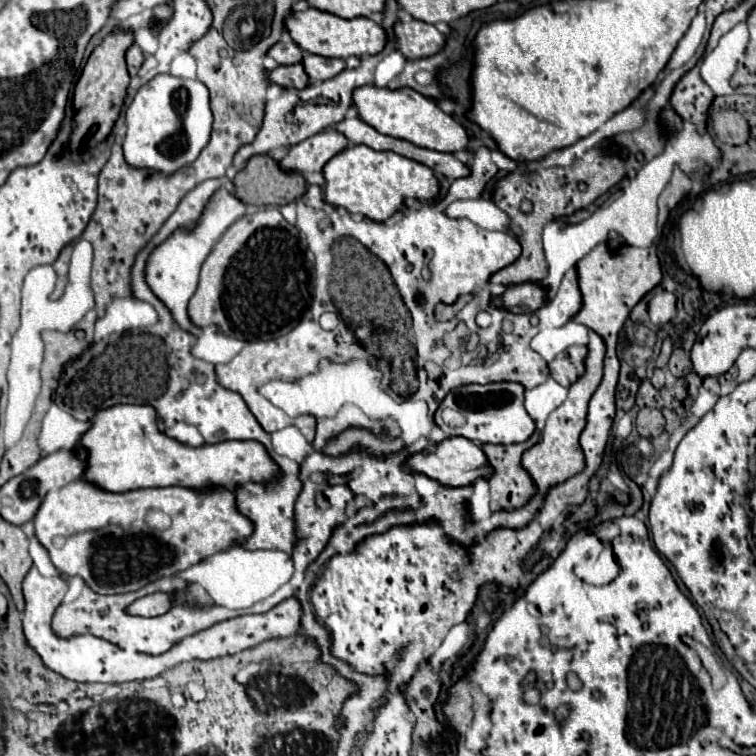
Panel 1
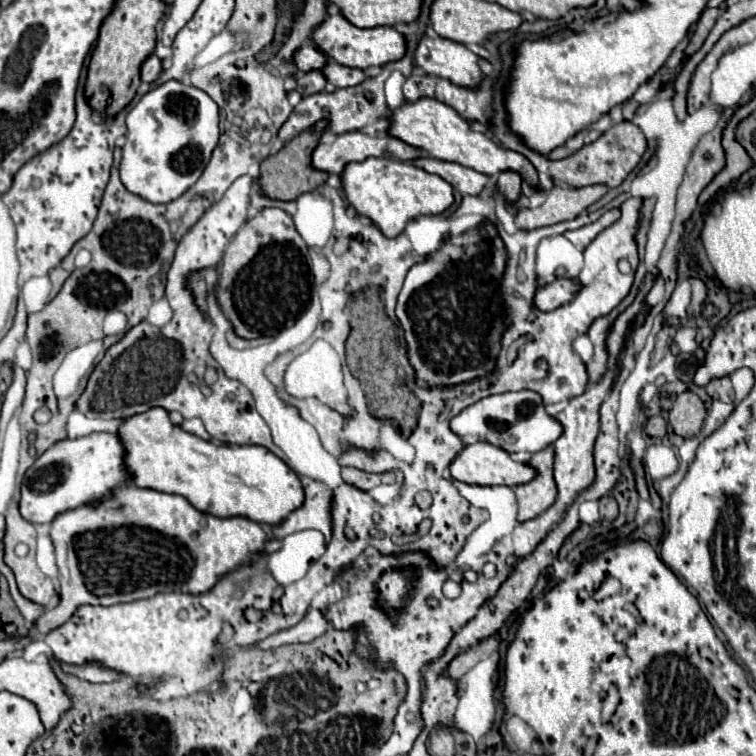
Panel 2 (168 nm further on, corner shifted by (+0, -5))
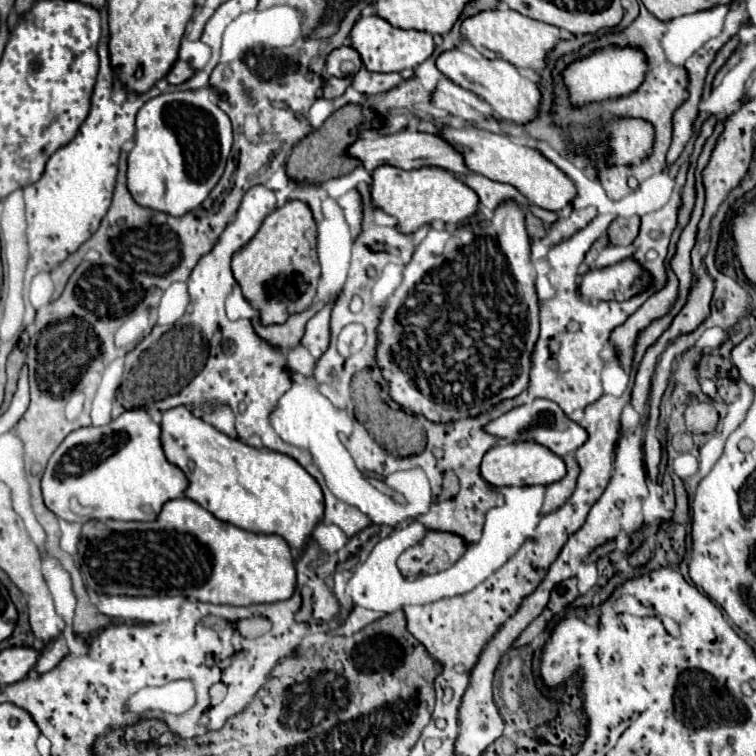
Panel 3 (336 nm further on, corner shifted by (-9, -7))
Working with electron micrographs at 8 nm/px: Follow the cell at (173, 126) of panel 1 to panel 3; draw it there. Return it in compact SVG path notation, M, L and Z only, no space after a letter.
M186 90L168 92L148 100L136 116L134 148L128 154L128 190L132 198L150 210L158 210L170 216L184 216L196 210L218 184L224 174L226 160L232 148L232 124L230 118L218 108L210 90Z

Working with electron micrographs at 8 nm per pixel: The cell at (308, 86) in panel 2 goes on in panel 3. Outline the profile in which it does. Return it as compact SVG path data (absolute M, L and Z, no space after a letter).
M352 76L342 78L331 77L322 87L323 97L328 100L333 100L344 94L346 88L351 86Z

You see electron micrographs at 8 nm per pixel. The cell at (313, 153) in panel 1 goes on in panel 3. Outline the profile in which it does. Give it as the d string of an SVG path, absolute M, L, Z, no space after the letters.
M402 130L392 136L372 136L372 138L366 136L366 138L356 140L348 148L348 152L350 152L350 156L362 160L362 166L370 172L382 164L390 164L390 166L396 166L402 170L412 170L412 168L422 168L422 166L438 166L438 168L450 170L458 178L470 172L464 162L464 156L458 150L454 150L452 144L448 144L438 134L428 134L428 132L418 132L418 130Z

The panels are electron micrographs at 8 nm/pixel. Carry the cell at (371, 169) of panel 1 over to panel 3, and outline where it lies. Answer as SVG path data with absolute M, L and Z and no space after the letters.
M382 166L372 172L372 200L378 208L398 218L398 228L404 234L416 232L420 226L434 220L458 224L478 212L478 194L466 186L452 172L436 166L422 166L416 170L400 170Z

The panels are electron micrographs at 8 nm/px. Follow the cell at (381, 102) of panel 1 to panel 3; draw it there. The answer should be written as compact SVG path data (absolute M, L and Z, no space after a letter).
M444 126L440 136L446 142L454 144L454 148L458 148L458 152L462 152L462 156L466 158L466 164L472 172L478 172L496 182L512 184L532 204L536 204L544 210L558 212L564 206L572 204L572 200L576 198L574 182L554 162L544 158L538 150L518 146L516 142L512 142L510 136L494 134L494 132L480 130L480 128L450 128L450 126Z

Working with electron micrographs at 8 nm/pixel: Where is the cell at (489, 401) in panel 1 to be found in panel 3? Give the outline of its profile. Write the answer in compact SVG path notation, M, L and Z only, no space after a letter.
M534 400L530 404L524 404L522 408L514 408L512 412L500 416L498 420L490 422L486 426L486 432L498 436L500 440L506 440L506 442L518 442L518 440L536 440L538 444L544 444L546 448L550 448L554 454L558 456L566 456L570 452L576 452L586 440L588 440L588 432L578 426L576 422L572 422L562 410L558 404L550 402L550 400Z

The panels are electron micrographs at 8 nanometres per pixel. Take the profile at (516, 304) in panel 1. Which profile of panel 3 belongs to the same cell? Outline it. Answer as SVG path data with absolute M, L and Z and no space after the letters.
M624 258L612 266L590 270L582 276L580 294L584 300L630 300L652 286L650 272L634 258Z

